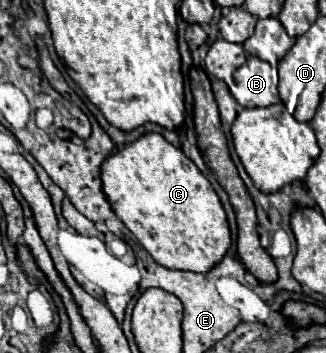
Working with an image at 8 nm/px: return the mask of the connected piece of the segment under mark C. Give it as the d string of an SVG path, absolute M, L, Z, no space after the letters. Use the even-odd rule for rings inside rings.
M151 132L133 144L117 148L101 164L101 180L117 218L135 234L157 264L207 274L231 248L229 222L211 182L161 134Z

